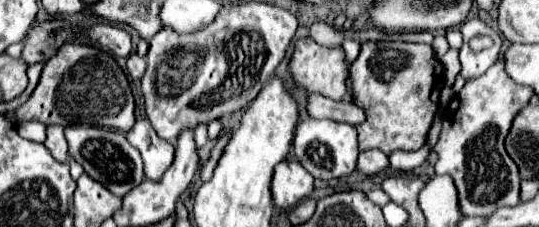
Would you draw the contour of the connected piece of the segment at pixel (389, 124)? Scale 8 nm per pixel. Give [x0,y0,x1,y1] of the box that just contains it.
[349,41,443,155]

